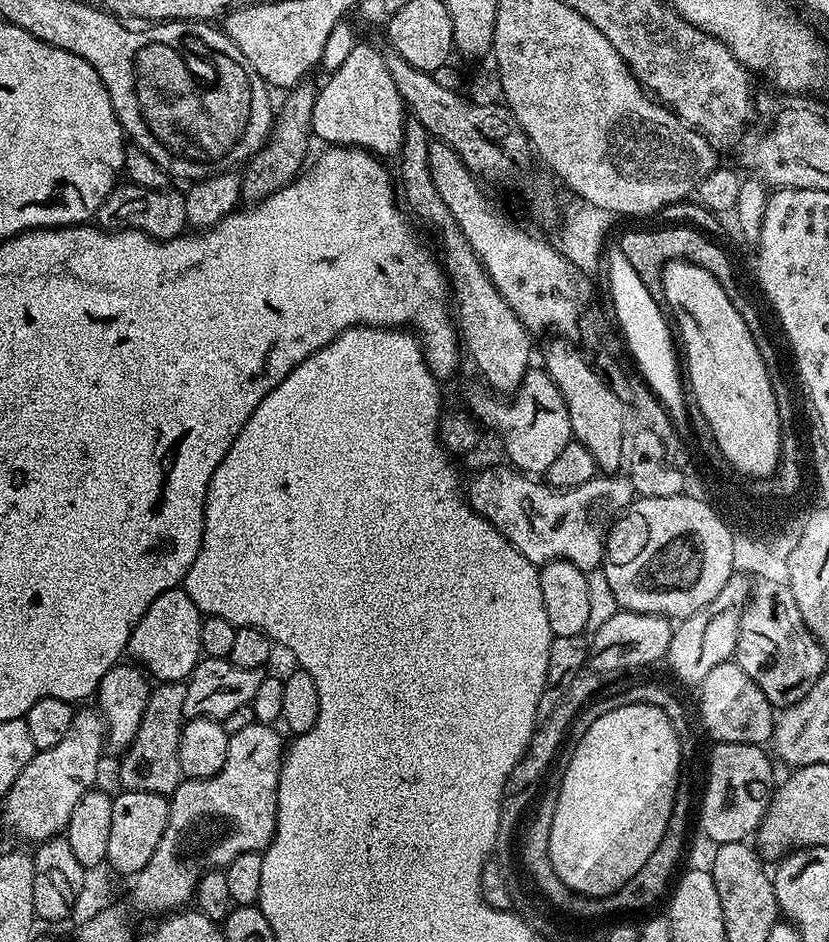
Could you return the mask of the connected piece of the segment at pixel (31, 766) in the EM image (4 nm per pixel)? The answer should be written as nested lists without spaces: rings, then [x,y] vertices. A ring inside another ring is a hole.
[[[95,707],[79,709],[74,722],[70,722],[70,730],[66,738],[58,742],[50,750],[37,752],[30,762],[26,762],[26,770],[18,774],[14,786],[9,792],[3,793],[4,800],[4,828],[12,836],[20,840],[33,840],[39,842],[49,840],[51,836],[61,835],[70,822],[70,814],[74,814],[74,806],[78,806],[78,798],[82,794],[93,791],[96,775],[100,772],[100,755],[106,749],[106,723],[105,718]]]

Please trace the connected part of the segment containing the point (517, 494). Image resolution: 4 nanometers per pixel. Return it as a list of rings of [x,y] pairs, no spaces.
[[[511,466],[484,468],[466,484],[466,499],[472,511],[485,516],[531,564],[543,566],[552,560],[568,560],[585,570],[599,569],[604,563],[604,547],[613,524],[632,505],[632,481],[624,474],[598,474],[590,482],[573,488],[552,488]]]

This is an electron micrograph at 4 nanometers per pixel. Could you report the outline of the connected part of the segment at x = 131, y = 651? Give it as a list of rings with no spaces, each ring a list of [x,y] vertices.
[[[173,590],[163,592],[158,598],[154,598],[154,602],[150,602],[150,606],[146,610],[146,614],[142,614],[142,618],[134,626],[134,630],[128,639],[127,655],[133,656],[135,663],[149,677],[160,682],[184,682],[191,676],[193,670],[196,669],[196,663],[202,659],[200,650],[200,622],[202,614],[198,610],[198,606],[194,606],[194,602],[182,590]]]

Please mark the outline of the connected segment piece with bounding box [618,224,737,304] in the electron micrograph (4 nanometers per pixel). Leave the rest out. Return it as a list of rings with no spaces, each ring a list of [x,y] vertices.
[[[674,226],[672,228],[660,228],[658,230],[630,230],[626,234],[626,240],[619,243],[620,249],[634,270],[637,270],[646,290],[650,296],[659,303],[665,303],[665,290],[663,281],[663,267],[669,260],[684,260],[692,265],[702,266],[708,273],[718,278],[719,284],[728,292],[737,286],[732,268],[733,261],[730,256],[722,256],[723,247],[708,236],[702,240],[697,236],[696,230],[686,226]]]

